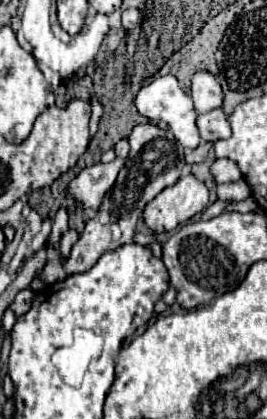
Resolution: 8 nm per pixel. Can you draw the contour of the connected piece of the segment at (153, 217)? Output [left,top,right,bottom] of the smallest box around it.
[144,174,208,232]

